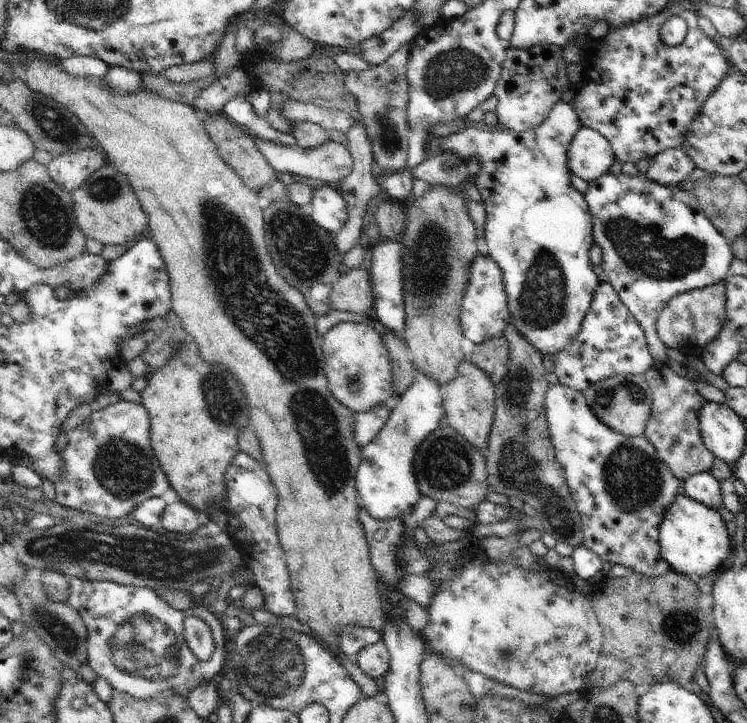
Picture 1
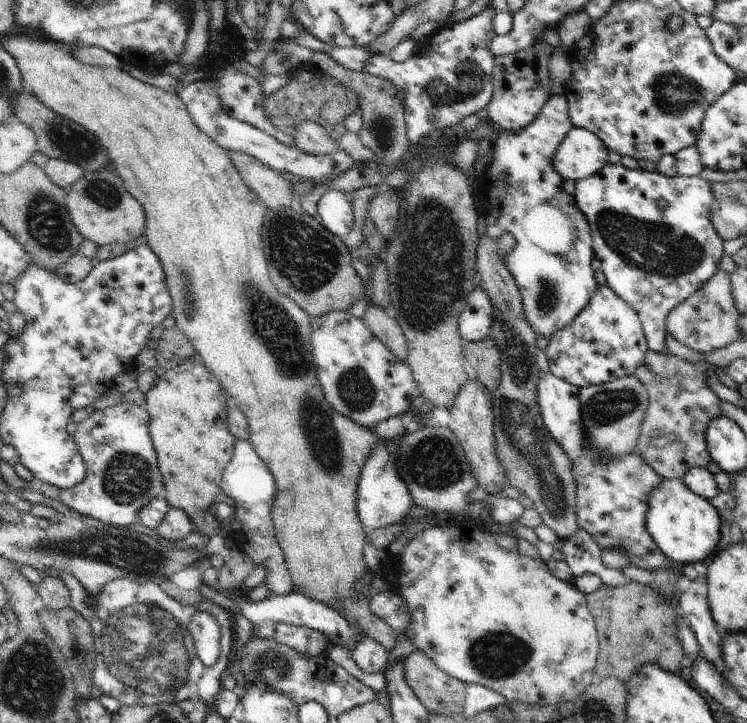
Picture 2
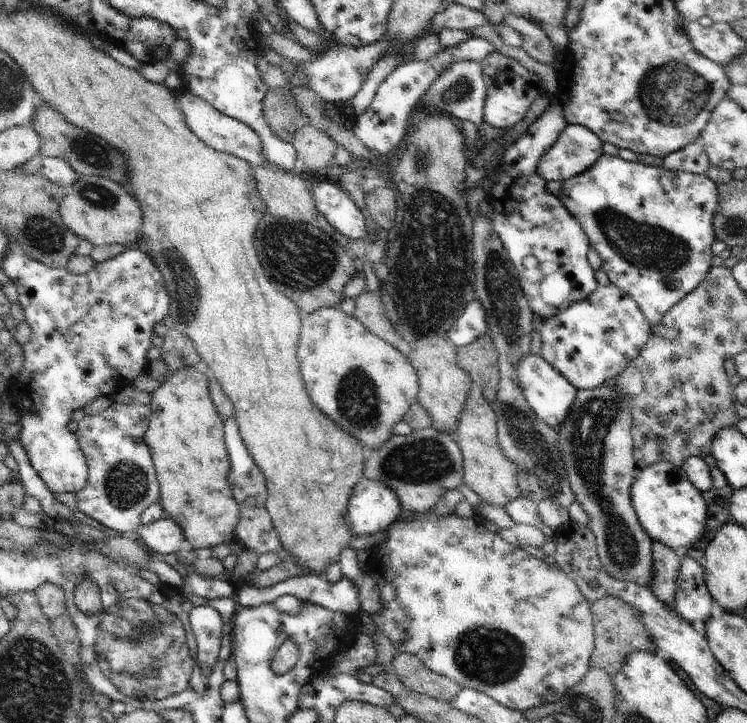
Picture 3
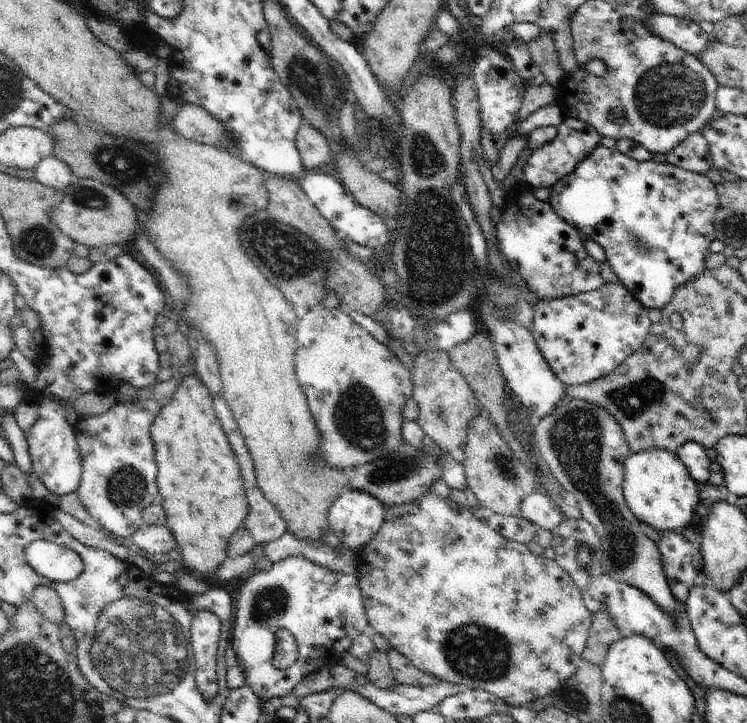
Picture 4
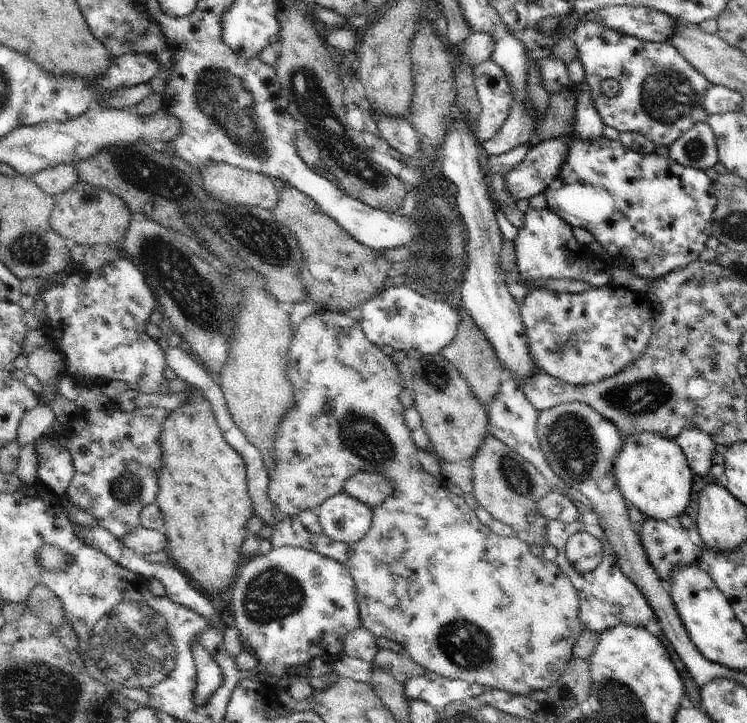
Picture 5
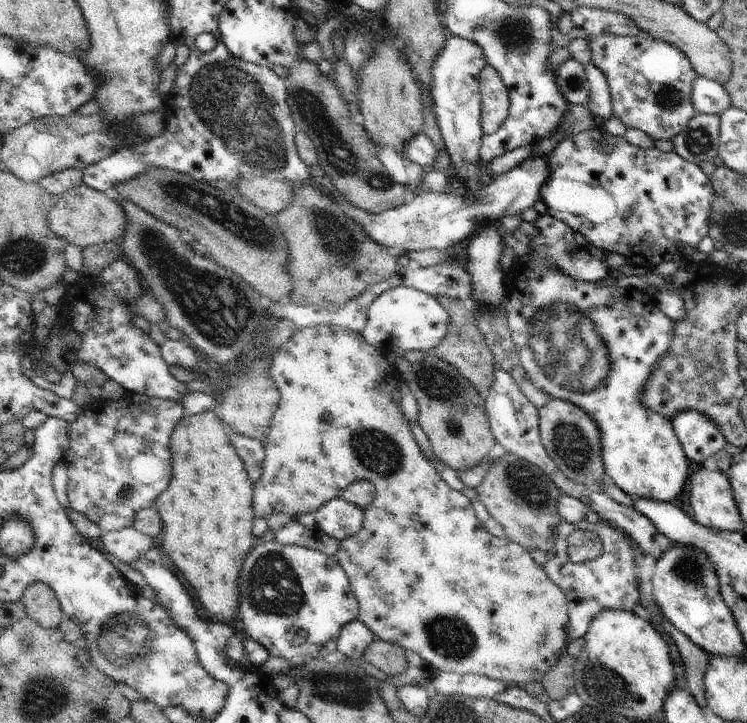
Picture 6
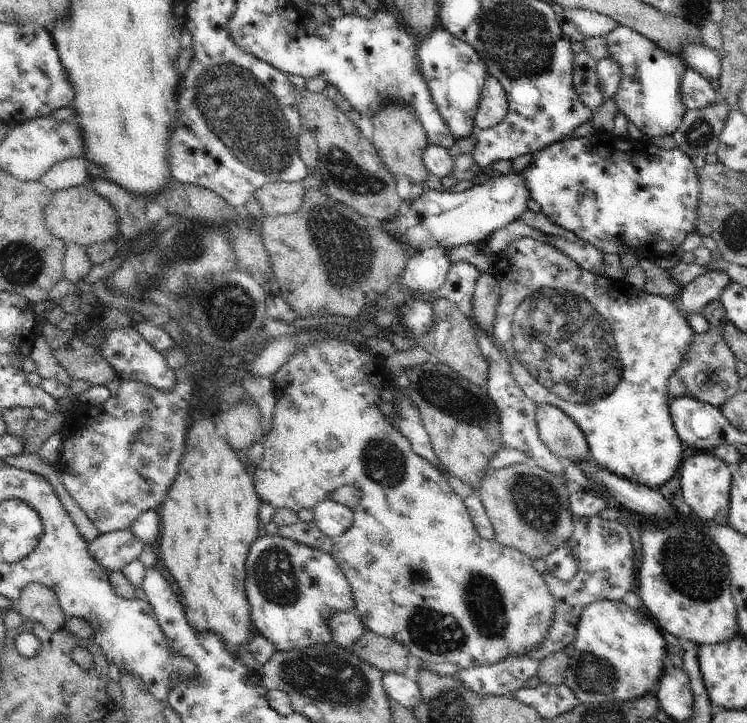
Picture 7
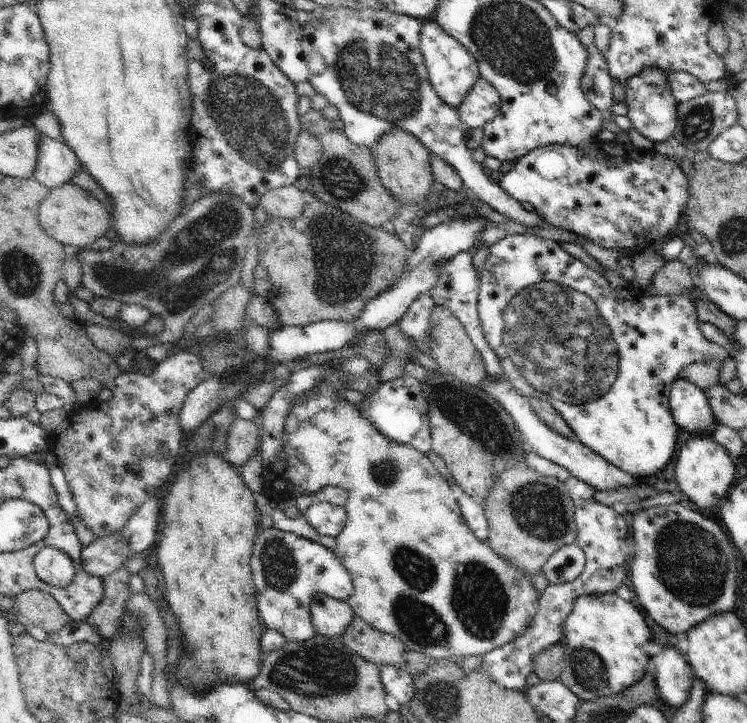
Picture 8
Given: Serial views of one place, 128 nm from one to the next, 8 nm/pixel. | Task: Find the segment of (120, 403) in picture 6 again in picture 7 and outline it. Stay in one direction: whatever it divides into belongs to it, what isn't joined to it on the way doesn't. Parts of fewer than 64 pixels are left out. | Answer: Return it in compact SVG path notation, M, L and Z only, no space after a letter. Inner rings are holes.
M192 365L175 370L176 386L172 392L156 390L141 382L121 380L116 396L103 402L80 403L66 416L59 434L62 437L62 462L64 472L60 473L64 490L94 522L100 533L130 529L134 521L149 510L160 511L160 504L166 498L178 474L180 458L184 454L186 434L194 421L192 390L195 368Z

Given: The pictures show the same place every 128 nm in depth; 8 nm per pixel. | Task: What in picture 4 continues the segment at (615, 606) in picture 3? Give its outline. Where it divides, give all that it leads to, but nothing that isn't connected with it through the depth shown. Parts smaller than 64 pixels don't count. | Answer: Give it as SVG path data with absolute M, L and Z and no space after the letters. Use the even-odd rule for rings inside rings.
M596 610L596 614L591 614L591 617L592 624L588 631L587 645L584 647L584 652L582 652L582 658L601 667L604 664L608 648L614 642L624 638L626 633L612 624L612 620L610 620L610 616L606 612Z

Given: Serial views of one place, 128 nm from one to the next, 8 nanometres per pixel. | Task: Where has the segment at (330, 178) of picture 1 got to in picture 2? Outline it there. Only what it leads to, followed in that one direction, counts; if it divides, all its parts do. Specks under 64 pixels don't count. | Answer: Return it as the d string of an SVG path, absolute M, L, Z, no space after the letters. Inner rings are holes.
M210 77L191 83L184 87L177 94L184 106L188 109L192 120L196 122L196 126L208 136L212 138L216 144L223 149L234 150L234 152L244 152L248 156L252 156L263 162L266 166L280 172L290 172L297 174L306 181L321 182L322 180L339 177L344 175L350 168L354 168L357 162L347 152L336 150L332 154L324 154L312 156L306 154L302 150L298 150L296 145L284 146L282 142L278 142L273 136L267 132L248 124L247 122L233 119L224 112L220 106L220 96L218 96L218 88L214 86L214 80Z

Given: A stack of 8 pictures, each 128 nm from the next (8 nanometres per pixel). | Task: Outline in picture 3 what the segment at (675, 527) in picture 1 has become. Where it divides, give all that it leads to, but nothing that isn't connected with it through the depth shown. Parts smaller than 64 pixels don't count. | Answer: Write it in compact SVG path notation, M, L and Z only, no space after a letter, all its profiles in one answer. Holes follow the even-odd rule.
M670 462L646 466L636 472L629 494L644 532L653 541L677 552L680 557L686 556L690 549L706 538L708 506L702 493L688 480L683 468Z

